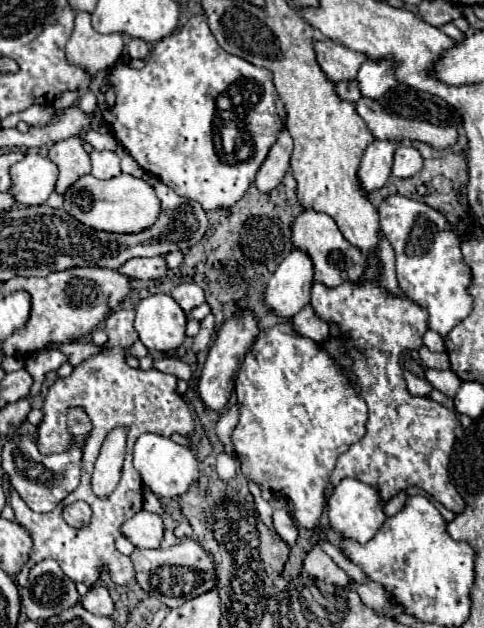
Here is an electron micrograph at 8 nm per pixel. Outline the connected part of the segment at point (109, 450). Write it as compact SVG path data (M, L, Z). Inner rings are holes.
M115 428L115 432L109 432L107 440L103 442L99 458L95 462L95 470L93 470L95 496L105 498L113 492L121 476L123 456L125 456L125 432L123 428Z

